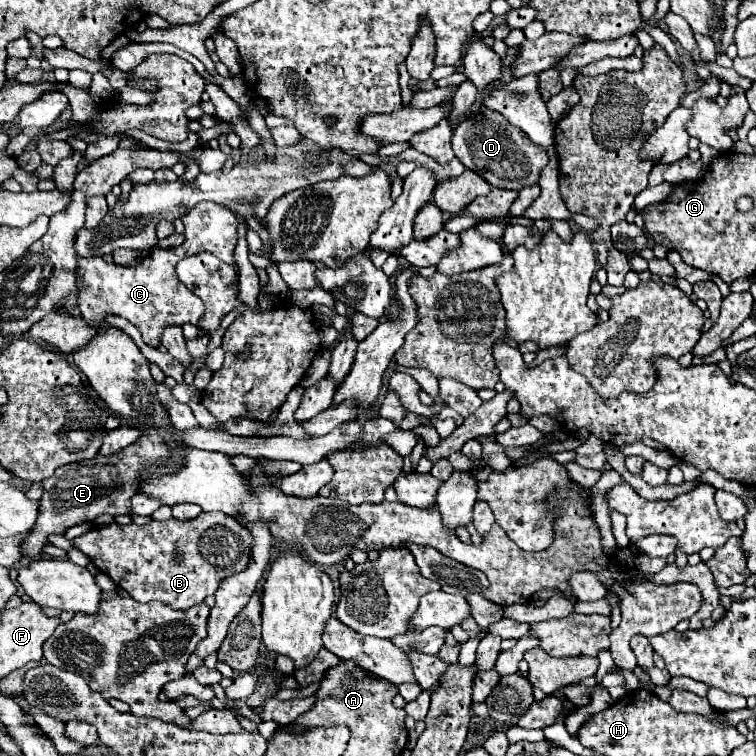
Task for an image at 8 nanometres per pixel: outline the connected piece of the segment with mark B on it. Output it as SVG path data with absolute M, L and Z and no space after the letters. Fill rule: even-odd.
M201 512L193 520L167 520L167 522L149 522L145 526L129 524L121 526L117 522L107 526L95 526L87 530L85 534L73 538L73 544L101 570L105 572L119 588L129 592L131 598L139 602L159 600L175 610L191 608L199 602L203 602L207 596L215 594L221 580L225 576L237 574L247 568L251 558L251 534L237 522L233 516L225 516L223 512ZM181 554L181 562L175 560L175 556Z

